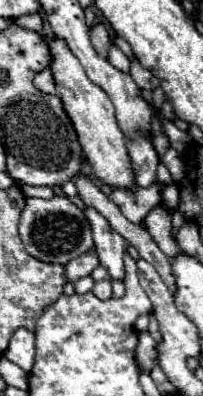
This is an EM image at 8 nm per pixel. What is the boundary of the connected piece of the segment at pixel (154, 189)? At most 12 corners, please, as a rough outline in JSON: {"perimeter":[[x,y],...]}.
{"perimeter":[[113,188],[111,200],[133,224],[159,206],[163,188]]}

